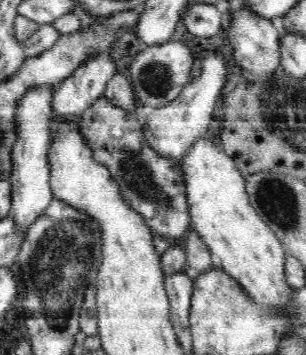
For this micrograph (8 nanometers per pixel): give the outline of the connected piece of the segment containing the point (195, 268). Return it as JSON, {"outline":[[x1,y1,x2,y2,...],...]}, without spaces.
{"outline":[[193,227,186,234,183,242,185,243,186,260,183,272,191,278,198,277,216,264,208,246,204,240,193,230]]}

